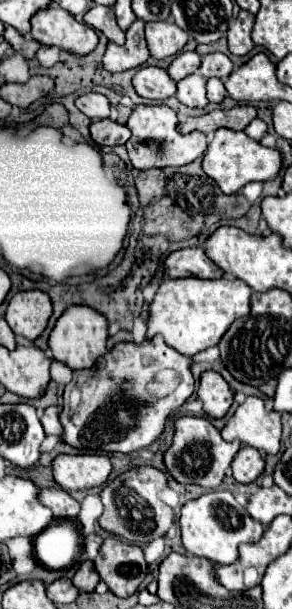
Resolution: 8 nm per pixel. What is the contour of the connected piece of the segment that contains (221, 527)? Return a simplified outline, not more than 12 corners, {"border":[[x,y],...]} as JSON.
{"border":[[226,490],[180,512],[188,554],[232,564],[264,526]]}

